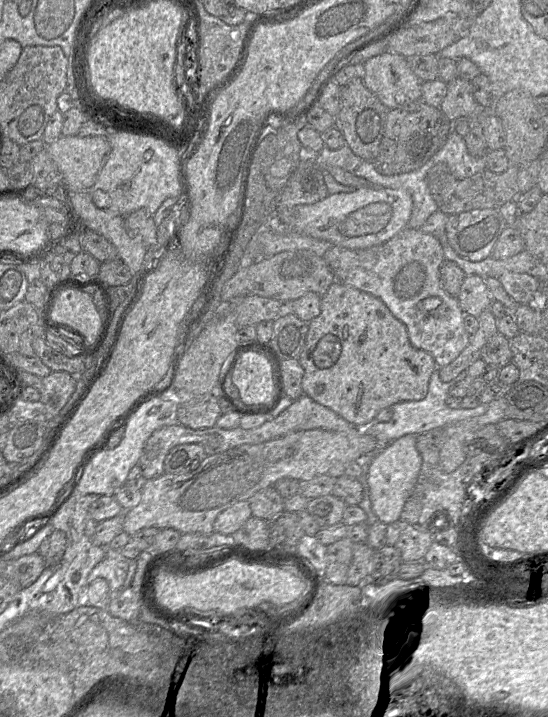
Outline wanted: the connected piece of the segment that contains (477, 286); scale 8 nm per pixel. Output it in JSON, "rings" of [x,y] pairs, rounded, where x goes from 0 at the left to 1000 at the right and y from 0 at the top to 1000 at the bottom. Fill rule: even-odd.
{"rings":[[[870,384],[849,385],[834,418],[845,437],[865,442],[874,442],[898,421],[883,388]]]}

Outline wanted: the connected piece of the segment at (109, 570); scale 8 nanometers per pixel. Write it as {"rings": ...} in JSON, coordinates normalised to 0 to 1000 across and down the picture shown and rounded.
{"rings":[[[190,763],[193,775],[168,794],[157,806],[155,816],[148,820],[142,833],[144,845],[162,845],[161,837],[161,817],[177,806],[188,806],[197,812],[199,824],[193,834],[184,834],[181,840],[166,845],[188,849],[197,854],[197,845],[201,842],[201,823],[204,827],[212,827],[226,815],[232,795],[235,789],[235,781],[221,774],[217,768],[199,763]]]}

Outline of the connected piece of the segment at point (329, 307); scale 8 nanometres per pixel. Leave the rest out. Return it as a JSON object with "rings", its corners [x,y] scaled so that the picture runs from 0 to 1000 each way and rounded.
{"rings":[[[617,392],[588,413],[584,438],[564,449],[555,485],[544,499],[555,515],[553,550],[586,563],[648,597],[670,597],[701,569],[732,561],[772,558],[785,526],[797,516],[792,499],[748,478],[739,453],[677,410]]]}

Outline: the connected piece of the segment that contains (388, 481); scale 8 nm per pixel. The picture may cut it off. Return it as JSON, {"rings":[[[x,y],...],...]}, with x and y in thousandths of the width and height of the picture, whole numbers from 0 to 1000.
{"rings":[[[737,607],[697,623],[668,650],[677,711],[686,725],[701,732],[724,728],[734,710],[761,672],[770,637],[759,622],[761,607]]]}

